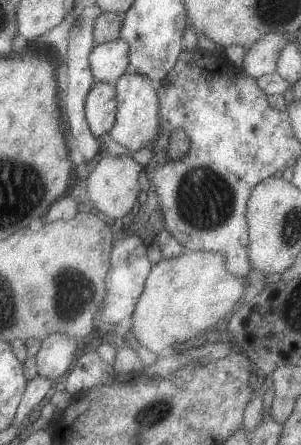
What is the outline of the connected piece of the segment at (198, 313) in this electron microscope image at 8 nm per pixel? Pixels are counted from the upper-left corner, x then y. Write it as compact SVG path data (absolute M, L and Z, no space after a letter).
M186 250L185 254L174 259L164 257L158 264L152 266L150 275L146 278L144 291L130 319L129 335L134 337L141 346L160 356L169 352L176 344L185 343L212 329L225 314L232 310L241 299L243 292L243 279L235 278L227 270L224 256L219 253Z

